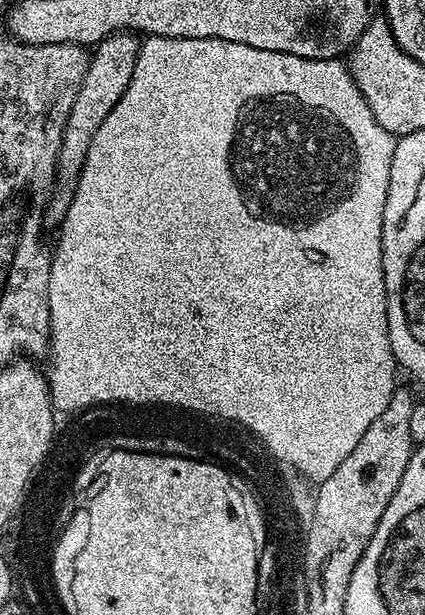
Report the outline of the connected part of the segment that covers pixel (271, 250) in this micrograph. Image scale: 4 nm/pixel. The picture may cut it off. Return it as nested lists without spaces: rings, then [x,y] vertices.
[[[145,37],[140,44],[138,60],[134,64],[134,76],[130,76],[130,84],[126,92],[110,108],[110,116],[98,124],[98,132],[94,132],[94,140],[90,140],[90,152],[86,152],[86,164],[80,173],[78,188],[74,192],[74,200],[70,200],[70,208],[61,220],[58,233],[60,239],[52,250],[52,267],[50,268],[50,288],[48,303],[50,304],[50,359],[52,371],[47,371],[48,390],[52,394],[52,405],[57,411],[74,410],[81,412],[89,406],[95,406],[98,400],[107,398],[126,399],[160,399],[164,402],[183,403],[184,406],[199,407],[200,410],[216,411],[216,414],[228,415],[230,418],[247,422],[252,429],[263,435],[264,441],[272,446],[281,458],[295,462],[296,466],[309,474],[323,477],[336,463],[345,460],[355,445],[361,440],[370,424],[374,422],[382,410],[390,402],[391,394],[398,387],[396,374],[398,367],[396,357],[390,348],[388,335],[388,313],[386,312],[386,284],[382,268],[382,220],[386,208],[386,192],[390,188],[390,160],[394,156],[397,135],[386,132],[378,120],[374,120],[374,112],[370,112],[370,104],[358,92],[358,84],[354,84],[352,74],[340,58],[326,60],[310,60],[302,56],[290,56],[286,52],[266,52],[262,48],[250,48],[250,44],[234,44],[230,40],[217,38],[153,38]]]

